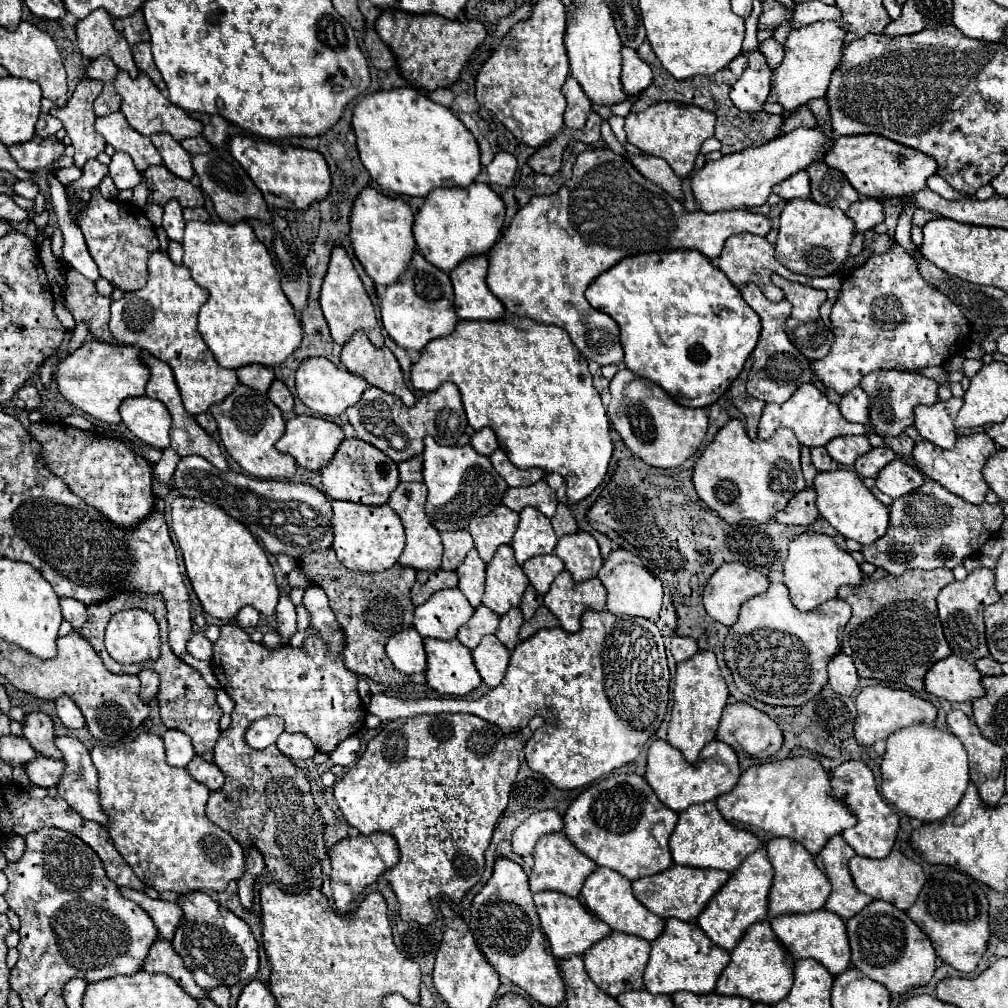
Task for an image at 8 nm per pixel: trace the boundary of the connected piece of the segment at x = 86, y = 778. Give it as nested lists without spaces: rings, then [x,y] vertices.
[[[56,737],[56,747],[64,753],[64,761],[66,761],[64,775],[58,783],[58,795],[84,819],[96,821],[100,825],[108,825],[108,815],[100,809],[100,801],[98,801],[98,773],[96,767],[92,765],[90,751],[76,737]]]

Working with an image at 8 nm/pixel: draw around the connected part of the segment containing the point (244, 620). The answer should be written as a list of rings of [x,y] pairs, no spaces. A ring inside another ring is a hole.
[[[242,607],[236,615],[236,623],[242,627],[242,629],[250,629],[250,627],[256,627],[260,619],[260,613],[254,609],[254,607]]]

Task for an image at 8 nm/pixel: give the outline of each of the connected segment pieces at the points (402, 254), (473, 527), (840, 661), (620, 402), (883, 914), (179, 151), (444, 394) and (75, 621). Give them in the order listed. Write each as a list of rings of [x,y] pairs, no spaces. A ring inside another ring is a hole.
[[[368,187],[354,201],[350,225],[352,225],[350,239],[354,253],[362,263],[362,267],[366,269],[366,273],[370,275],[370,279],[376,283],[376,287],[394,285],[408,269],[410,259],[416,253],[416,243],[412,233],[414,215],[408,203],[402,199],[390,199],[380,191]]]
[[[498,505],[486,517],[474,517],[468,525],[474,545],[486,563],[490,563],[494,551],[500,545],[512,541],[516,529],[518,529],[518,513],[504,505]]]
[[[838,653],[836,657],[832,657],[832,661],[828,663],[828,673],[830,673],[828,683],[836,693],[852,695],[858,683],[858,675],[856,675],[854,661],[846,653]]]
[[[620,369],[614,375],[614,379],[610,381],[610,393],[610,421],[624,439],[626,447],[646,465],[660,469],[680,467],[702,445],[708,427],[708,417],[704,409],[688,409],[678,405],[664,389],[656,387],[648,379],[634,375],[628,369]]]
[[[872,901],[860,913],[846,921],[852,947],[852,963],[866,977],[888,987],[890,993],[906,993],[912,987],[926,985],[936,969],[936,951],[926,933],[892,903]]]
[[[156,133],[150,137],[154,147],[160,151],[162,159],[164,159],[164,165],[174,173],[178,175],[180,179],[192,179],[194,175],[194,169],[192,169],[192,163],[190,163],[190,155],[184,151],[184,147],[168,133]]]
[[[442,383],[436,391],[426,393],[416,401],[414,407],[406,407],[396,395],[384,393],[378,387],[368,387],[360,401],[346,409],[350,425],[356,429],[356,437],[372,443],[376,449],[386,453],[394,463],[406,461],[424,451],[424,437],[432,435],[440,445],[456,445],[464,433],[468,421],[462,407],[460,391],[454,383]]]
[[[62,597],[60,607],[62,607],[64,619],[70,621],[74,629],[80,629],[84,625],[84,621],[86,621],[86,605],[84,603],[80,603],[78,599],[72,599],[72,597]]]

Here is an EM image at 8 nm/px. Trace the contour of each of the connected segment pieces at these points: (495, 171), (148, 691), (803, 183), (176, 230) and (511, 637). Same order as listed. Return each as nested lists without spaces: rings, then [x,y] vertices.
[[[500,151],[494,157],[494,161],[486,167],[486,171],[488,171],[490,185],[494,185],[496,189],[506,189],[512,185],[514,175],[516,175],[516,157]]]
[[[144,669],[144,671],[138,673],[138,679],[142,683],[142,689],[140,689],[142,701],[146,701],[146,703],[154,701],[156,693],[158,693],[158,683],[160,683],[158,681],[158,673],[152,671],[152,669]]]
[[[798,171],[796,175],[784,179],[782,183],[774,185],[772,189],[776,195],[780,195],[784,201],[790,199],[808,199],[810,197],[810,181],[806,171]]]
[[[168,201],[168,205],[164,207],[164,217],[162,217],[162,227],[166,229],[168,237],[172,241],[182,243],[184,237],[184,219],[182,219],[182,207],[178,201]]]
[[[512,607],[508,613],[500,617],[500,627],[496,631],[496,637],[512,651],[518,645],[518,629],[524,623],[522,613],[518,607]]]

